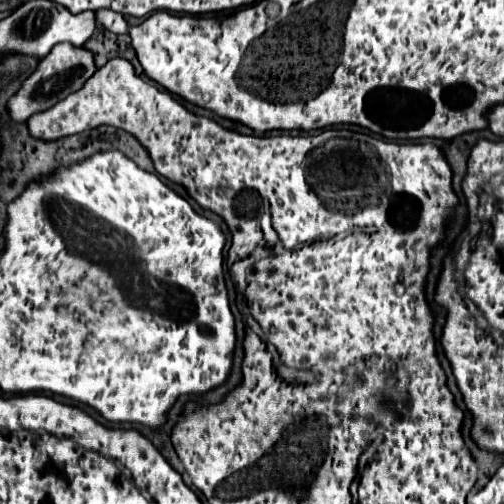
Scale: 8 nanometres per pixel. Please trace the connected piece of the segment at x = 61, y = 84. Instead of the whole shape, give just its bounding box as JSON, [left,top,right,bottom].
[9,44,97,122]

